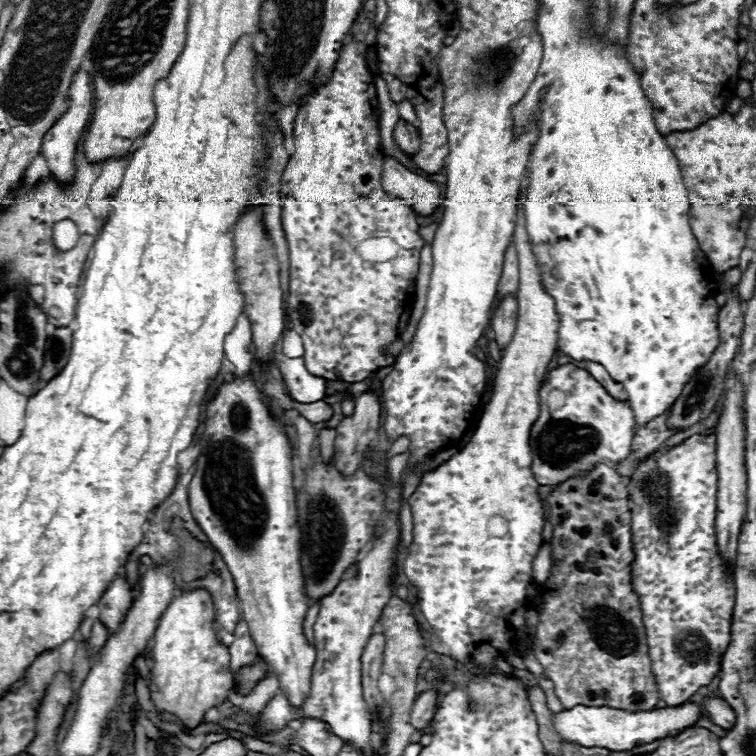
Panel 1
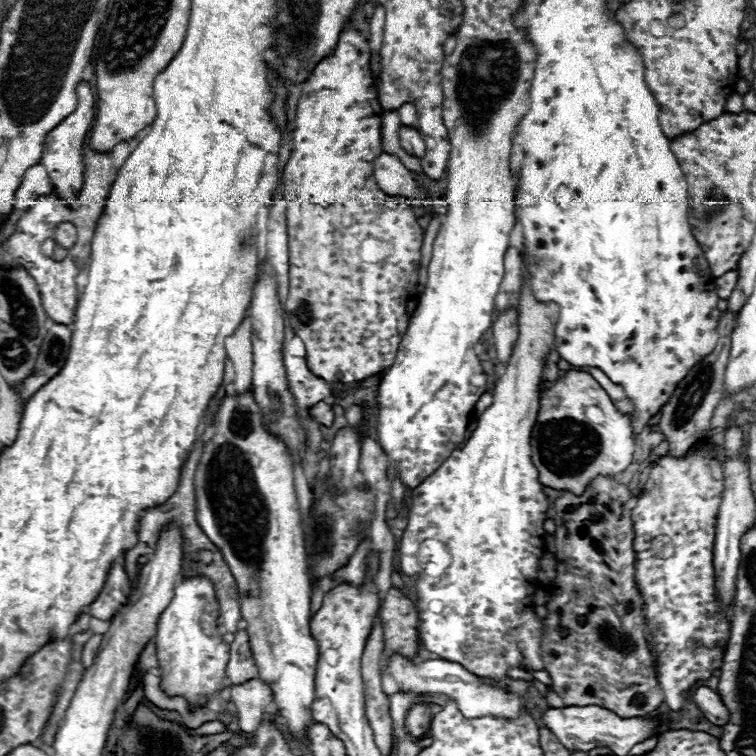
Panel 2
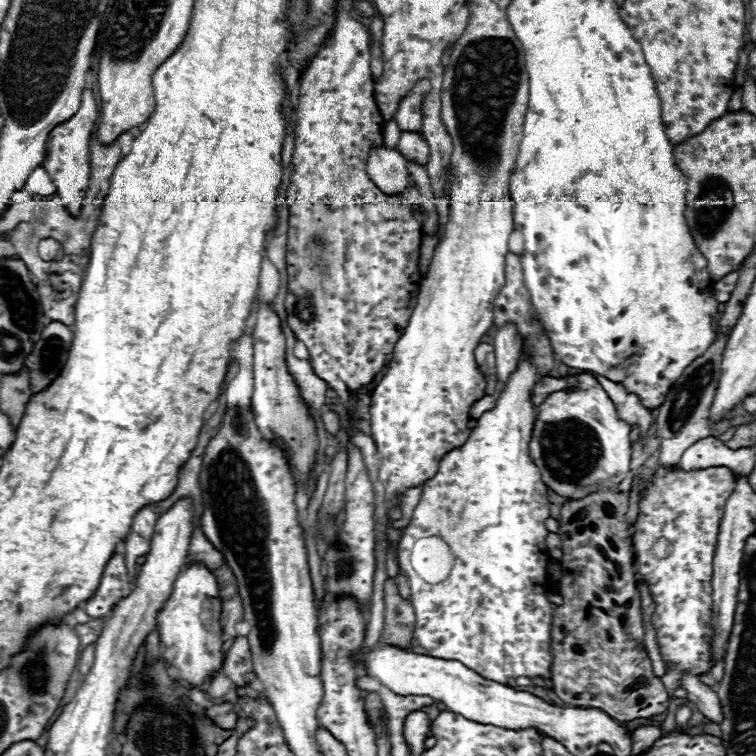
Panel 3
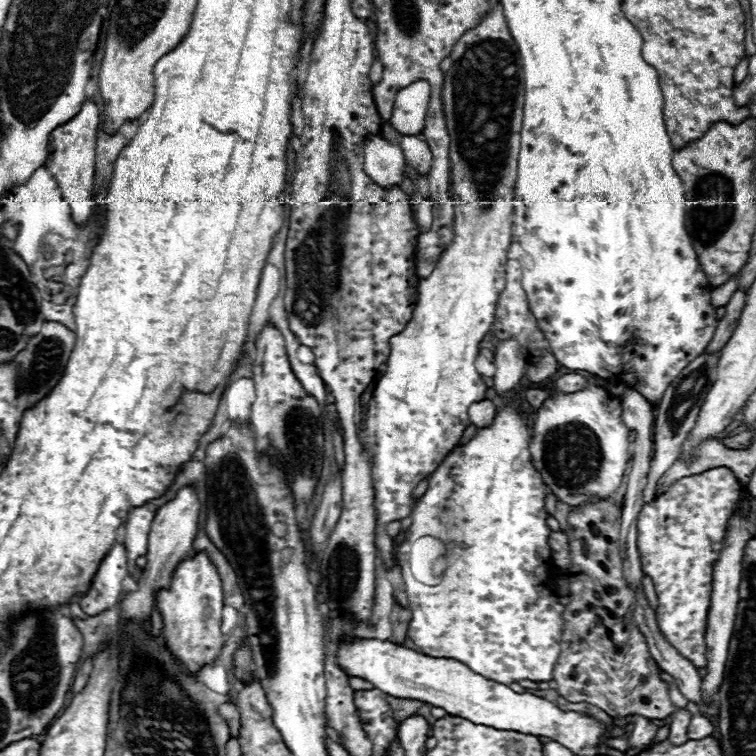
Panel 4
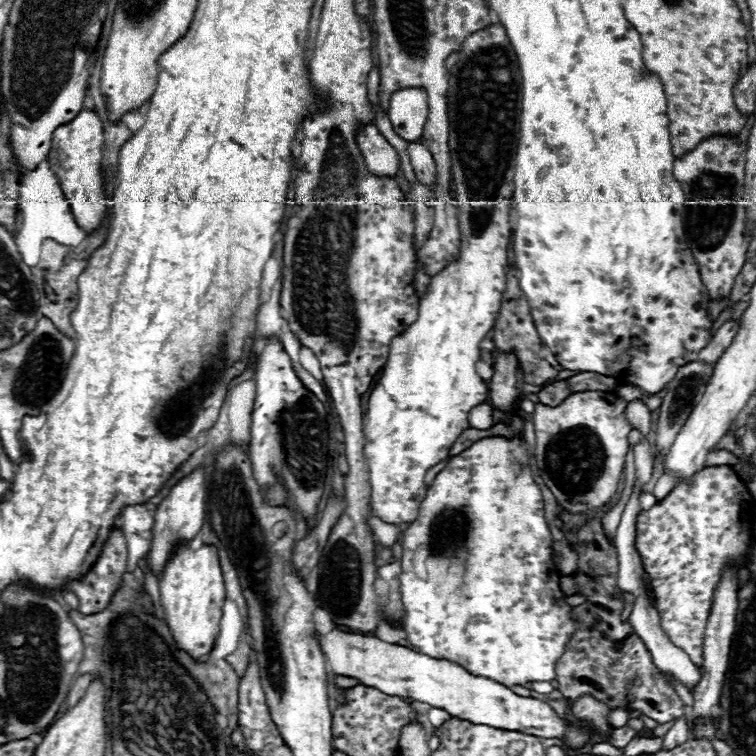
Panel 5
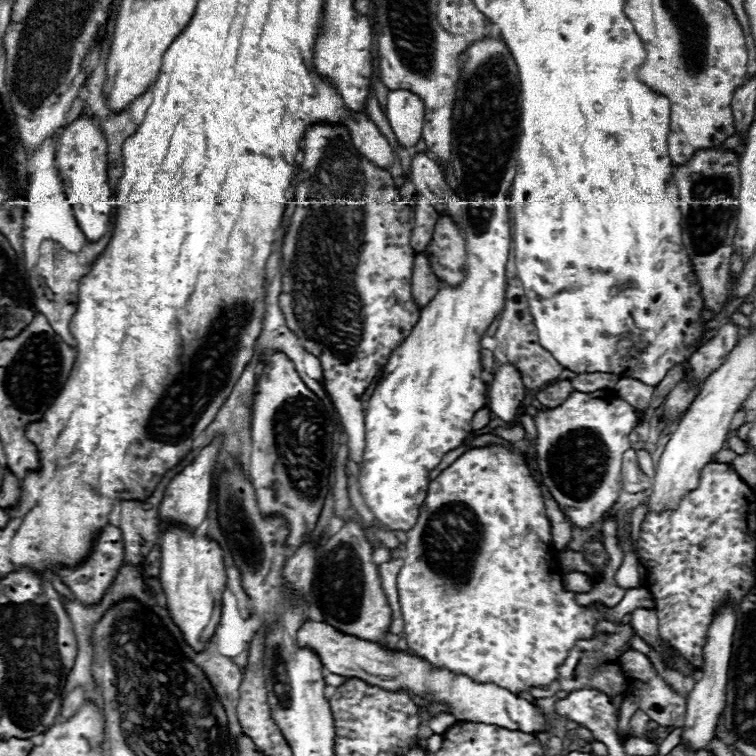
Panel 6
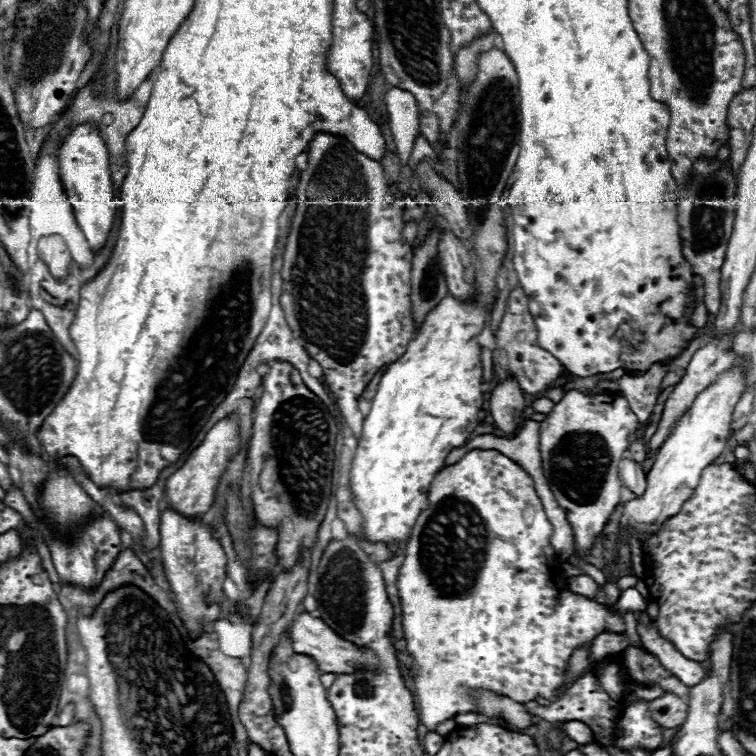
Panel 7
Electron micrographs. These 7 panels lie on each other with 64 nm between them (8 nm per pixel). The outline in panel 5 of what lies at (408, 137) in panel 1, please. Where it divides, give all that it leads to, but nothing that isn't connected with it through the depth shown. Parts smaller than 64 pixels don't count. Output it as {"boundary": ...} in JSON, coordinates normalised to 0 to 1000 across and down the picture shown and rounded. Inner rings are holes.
{"boundary":[[[540,188],[537,201],[542,206],[550,235],[563,246],[566,254],[571,254],[571,241],[577,235],[577,217],[569,198],[558,188]]]}

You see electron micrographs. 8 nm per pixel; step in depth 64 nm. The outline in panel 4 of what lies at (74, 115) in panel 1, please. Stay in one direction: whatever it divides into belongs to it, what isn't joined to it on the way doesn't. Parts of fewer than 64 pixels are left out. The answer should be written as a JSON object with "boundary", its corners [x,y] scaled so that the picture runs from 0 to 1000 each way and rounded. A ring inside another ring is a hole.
{"boundary":[[[111,132],[106,148],[77,167],[66,177],[66,204],[61,209],[63,228],[74,235],[77,251],[95,278],[95,291],[111,296],[122,283],[122,243],[124,243],[124,217],[127,217],[127,180],[132,169],[132,148],[122,132]]]}

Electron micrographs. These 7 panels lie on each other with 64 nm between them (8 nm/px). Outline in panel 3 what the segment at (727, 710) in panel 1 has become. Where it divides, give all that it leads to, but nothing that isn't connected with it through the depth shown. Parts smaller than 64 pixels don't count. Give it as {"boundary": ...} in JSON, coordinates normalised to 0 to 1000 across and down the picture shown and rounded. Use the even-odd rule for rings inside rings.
{"boundary":[[[902,894],[902,910],[910,915],[910,926],[921,931],[921,937],[939,952],[939,955],[947,955],[952,958],[958,952],[958,944],[955,944],[955,934],[952,934],[952,926],[947,921],[947,915],[929,905],[921,894]]]}

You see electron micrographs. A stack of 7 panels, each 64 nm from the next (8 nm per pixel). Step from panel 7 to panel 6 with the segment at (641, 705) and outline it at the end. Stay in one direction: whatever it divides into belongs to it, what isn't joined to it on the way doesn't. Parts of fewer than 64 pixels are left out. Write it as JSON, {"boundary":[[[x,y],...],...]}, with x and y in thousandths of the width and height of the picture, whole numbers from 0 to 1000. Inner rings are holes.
{"boundary":[[[844,939],[844,942],[836,947],[836,952],[833,952],[833,963],[839,966],[836,974],[849,974],[849,971],[852,971],[852,960],[854,960],[857,952],[860,952],[860,950],[857,950],[849,939]]]}

